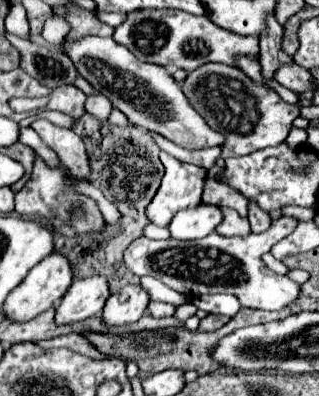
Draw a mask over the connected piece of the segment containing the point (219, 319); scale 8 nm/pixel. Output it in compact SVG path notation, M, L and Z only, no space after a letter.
M207 315L207 317L201 319L199 331L215 331L221 325L225 325L227 321L229 321L229 317L225 317L225 315Z

